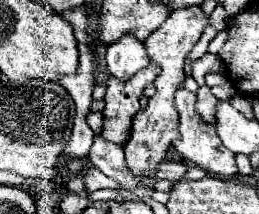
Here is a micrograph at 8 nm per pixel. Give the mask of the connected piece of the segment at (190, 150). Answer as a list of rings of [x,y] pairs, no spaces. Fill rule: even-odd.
[[[180,88],[176,92],[176,110],[178,110],[178,138],[174,140],[174,148],[180,152],[180,156],[188,158],[190,162],[194,162],[196,166],[200,166],[202,170],[206,172],[212,172],[212,174],[218,174],[220,178],[228,178],[228,176],[234,176],[238,174],[238,168],[234,164],[234,154],[222,144],[222,140],[218,138],[216,130],[212,124],[204,122],[202,116],[196,112],[196,102],[198,102],[198,96]]]

